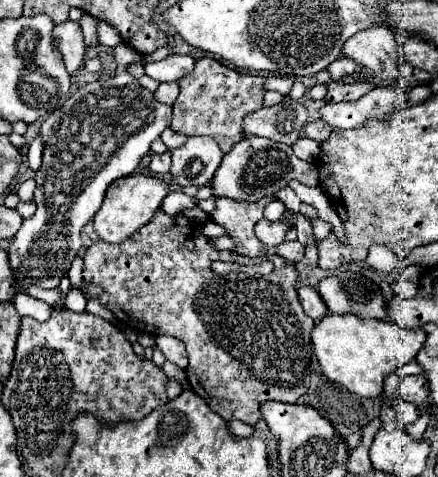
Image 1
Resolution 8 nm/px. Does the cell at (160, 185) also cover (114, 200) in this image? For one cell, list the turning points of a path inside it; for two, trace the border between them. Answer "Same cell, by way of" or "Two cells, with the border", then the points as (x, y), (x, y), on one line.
Same cell, by way of (116, 202)

